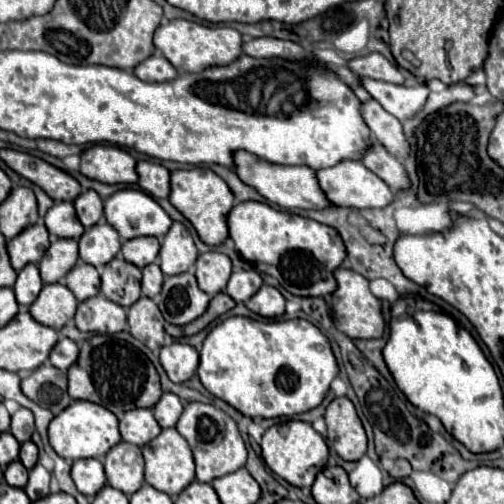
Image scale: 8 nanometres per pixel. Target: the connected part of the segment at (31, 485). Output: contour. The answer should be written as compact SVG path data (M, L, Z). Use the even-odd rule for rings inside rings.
M35 464L29 470L29 482L25 484L27 496L31 500L39 500L39 498L47 496L49 494L49 480L51 480L51 474L41 464Z

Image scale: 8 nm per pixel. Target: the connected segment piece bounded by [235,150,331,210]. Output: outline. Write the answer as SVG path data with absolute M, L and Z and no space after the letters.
M235 152L235 166L237 166L237 176L259 190L263 198L269 202L275 202L277 206L285 210L323 210L329 208L331 202L325 196L325 192L319 186L317 174L313 168L307 166L277 166L277 164L267 164L265 160L259 160L253 154L247 152Z

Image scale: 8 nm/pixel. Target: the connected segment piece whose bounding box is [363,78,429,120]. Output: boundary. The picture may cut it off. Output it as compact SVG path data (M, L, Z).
M363 78L363 86L387 112L391 112L399 120L409 120L417 112L421 112L429 96L429 88L425 84L397 86L397 84L387 84L381 80Z

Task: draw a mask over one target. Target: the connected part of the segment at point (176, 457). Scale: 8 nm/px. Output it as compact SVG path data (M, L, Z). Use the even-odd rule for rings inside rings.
M165 428L155 440L151 440L151 444L145 444L141 450L145 458L145 482L151 484L153 488L169 494L171 498L177 498L195 480L191 448L175 428Z

